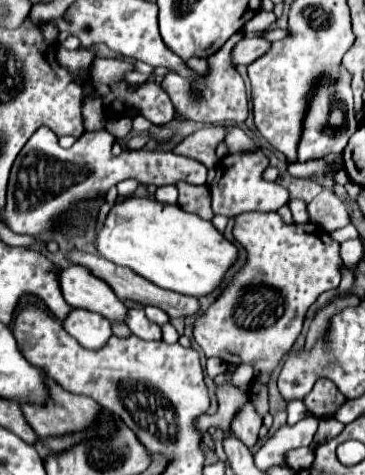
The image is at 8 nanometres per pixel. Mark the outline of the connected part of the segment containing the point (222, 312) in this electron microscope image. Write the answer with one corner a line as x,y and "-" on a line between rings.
243,213
243,215
235,217
233,237
235,237
235,241
239,241
239,243
243,245
243,249
247,251
247,261
245,261
245,265
241,267
241,271
235,273
235,275
229,279
229,285
225,287
225,291
209,305
209,309
207,309
203,315
195,315
195,321
193,321
193,339
199,343
199,347
203,349
203,353
205,353
207,359
209,359
209,357
219,357
223,363
235,365
235,367
237,367
237,365
251,365
253,371
255,371
253,379
259,381
261,385
267,385
269,379
271,379
273,369
279,365
279,361
281,361
281,359
285,357
285,353
293,347
297,335
301,333
301,327
303,327
303,319
305,319
307,309
317,301
317,297
319,297
321,293
333,291
333,289
339,287
339,281
341,281
341,273
339,273
339,265
341,265
339,243
333,241
331,235
329,235
321,225
317,225
317,223
311,223
311,221
309,221
309,223
303,223
303,225
299,225
299,223
287,225
277,213
267,213
267,217
263,217
261,213

